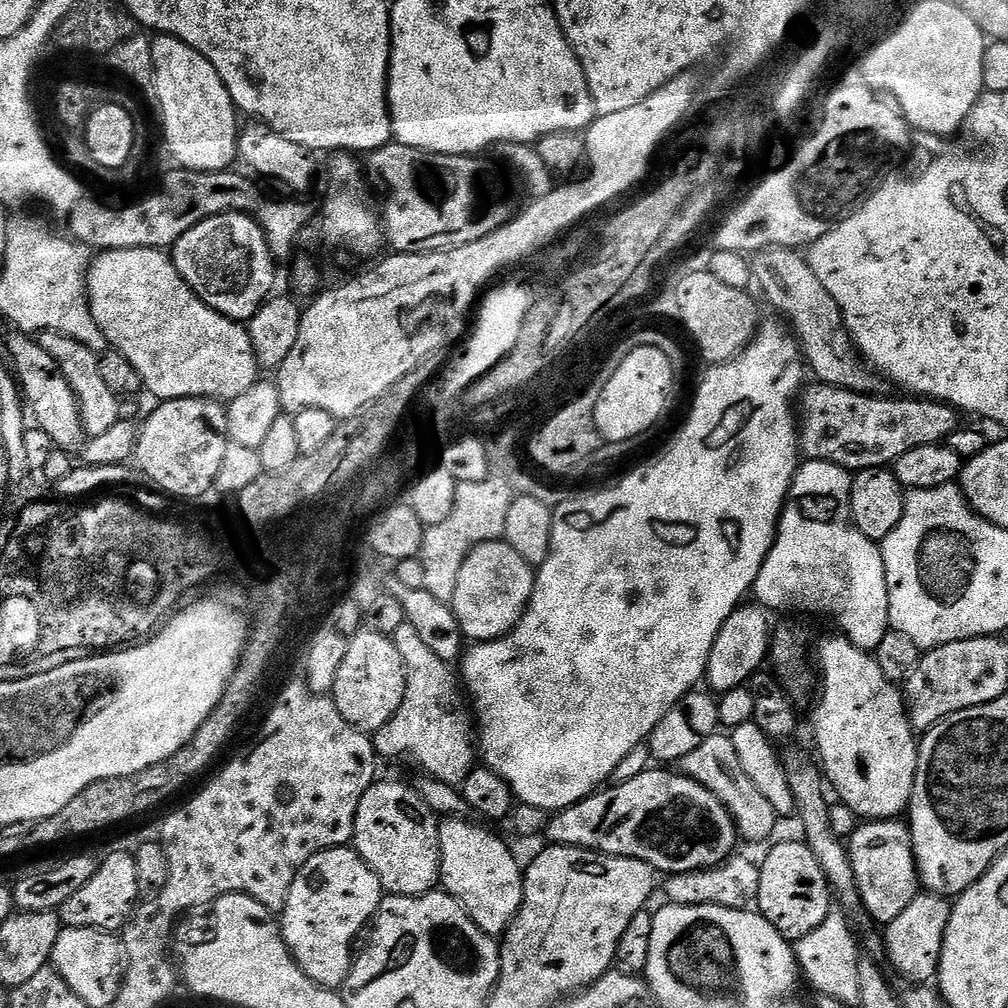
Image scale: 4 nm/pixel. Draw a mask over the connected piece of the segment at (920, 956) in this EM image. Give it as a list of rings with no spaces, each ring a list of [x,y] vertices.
[[[920,892],[894,922],[885,927],[883,943],[891,966],[912,986],[931,983],[939,973],[942,942],[952,914],[951,901],[936,893]]]

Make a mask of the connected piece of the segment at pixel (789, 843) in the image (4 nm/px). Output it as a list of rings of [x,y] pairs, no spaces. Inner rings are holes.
[[[784,840],[781,844],[771,845],[773,848],[760,864],[760,885],[756,895],[760,915],[765,916],[774,930],[790,942],[806,938],[810,930],[818,930],[834,907],[834,893],[828,886],[822,866],[818,866],[818,858],[814,858],[807,843],[797,840]]]

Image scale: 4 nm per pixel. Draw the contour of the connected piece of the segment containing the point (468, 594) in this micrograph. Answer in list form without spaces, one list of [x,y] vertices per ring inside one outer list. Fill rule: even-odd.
[[[507,542],[481,544],[466,558],[462,566],[462,574],[458,574],[458,590],[454,590],[454,598],[450,602],[452,613],[458,618],[460,629],[469,641],[496,640],[511,632],[516,627],[516,623],[523,618],[524,611],[528,608],[528,601],[532,599],[533,587],[533,565],[527,564]]]

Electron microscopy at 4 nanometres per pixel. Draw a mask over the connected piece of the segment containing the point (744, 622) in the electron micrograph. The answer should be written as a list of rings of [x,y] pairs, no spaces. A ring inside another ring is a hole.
[[[745,603],[728,613],[726,622],[714,642],[714,650],[710,650],[706,684],[713,693],[725,694],[736,688],[743,688],[756,673],[765,666],[770,656],[774,624],[768,621],[769,613],[755,603]]]

